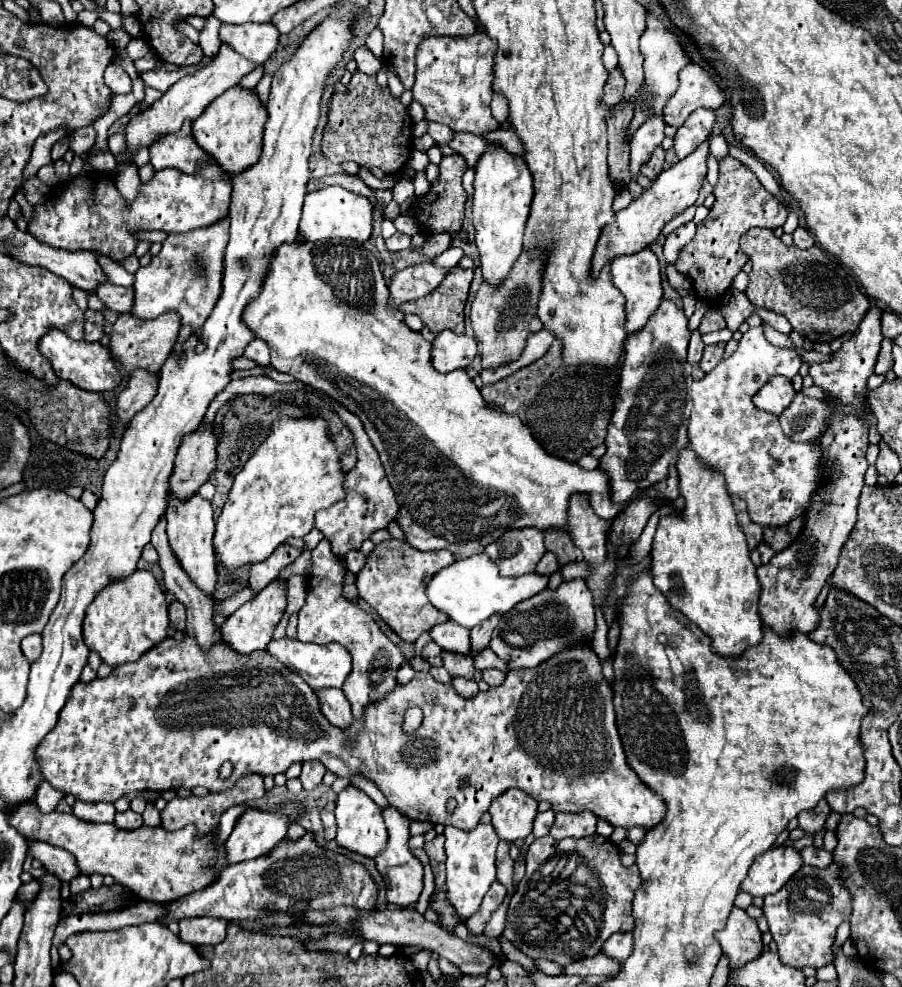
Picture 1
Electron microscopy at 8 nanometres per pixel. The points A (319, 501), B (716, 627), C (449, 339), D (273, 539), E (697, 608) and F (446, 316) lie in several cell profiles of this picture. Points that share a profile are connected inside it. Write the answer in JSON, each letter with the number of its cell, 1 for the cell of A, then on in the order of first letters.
{"A":1,"B":2,"C":3,"D":1,"E":2,"F":4}

